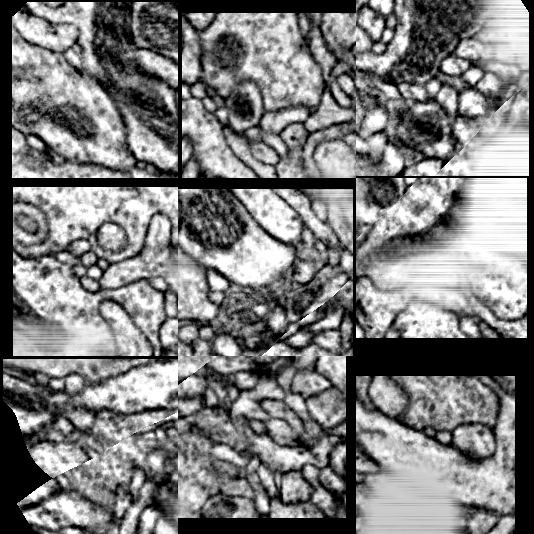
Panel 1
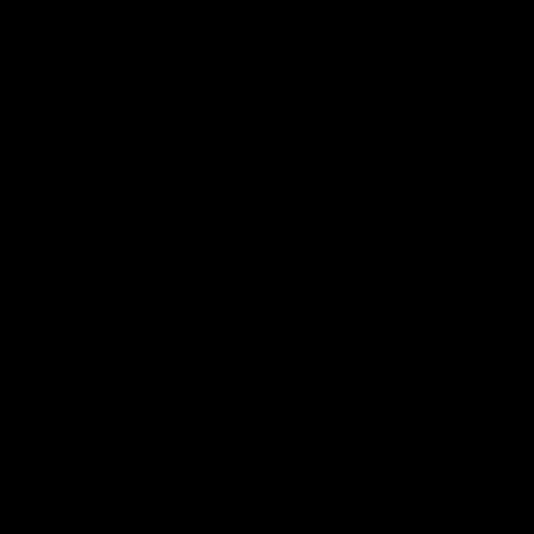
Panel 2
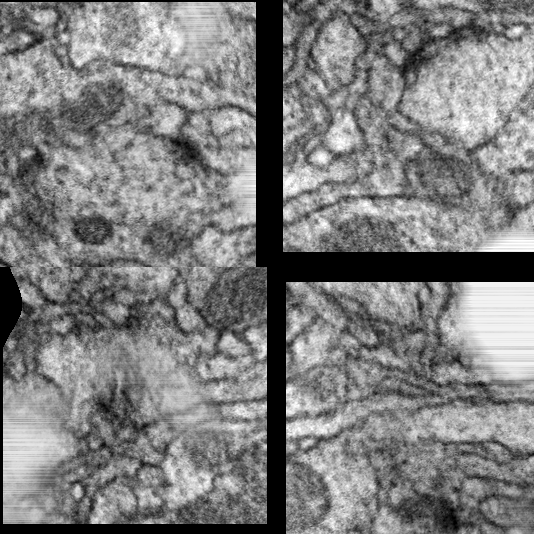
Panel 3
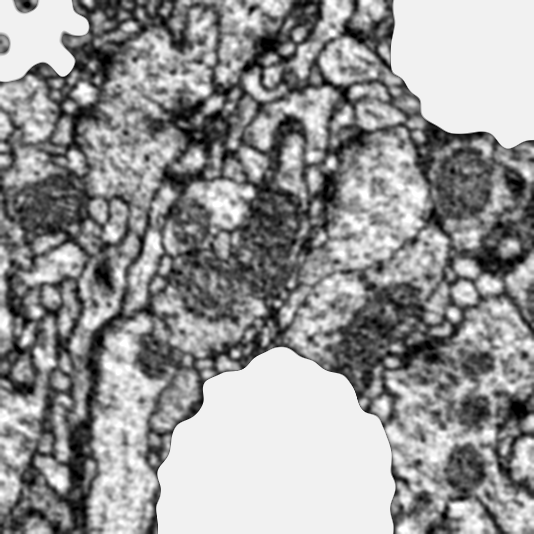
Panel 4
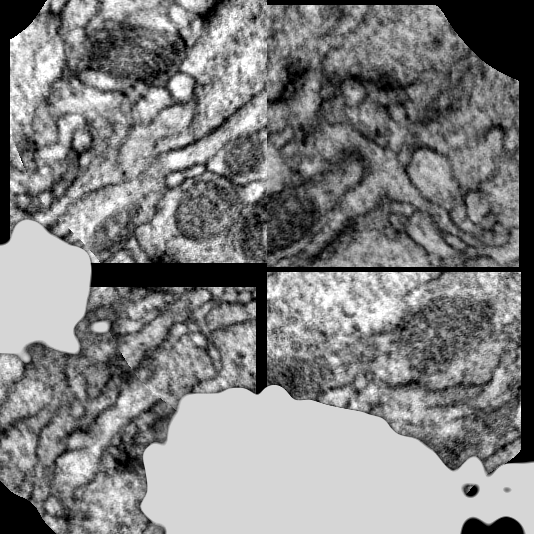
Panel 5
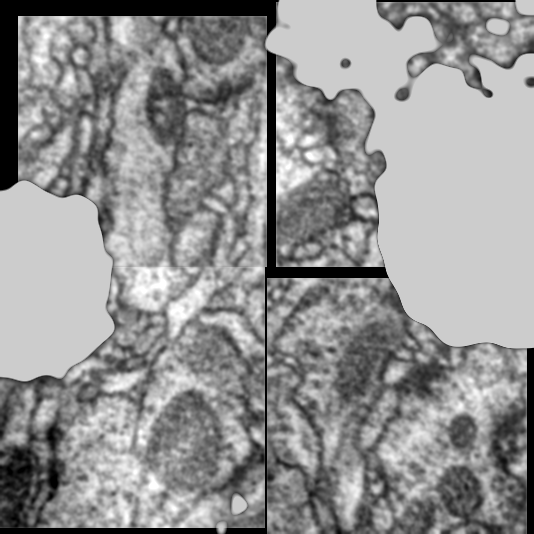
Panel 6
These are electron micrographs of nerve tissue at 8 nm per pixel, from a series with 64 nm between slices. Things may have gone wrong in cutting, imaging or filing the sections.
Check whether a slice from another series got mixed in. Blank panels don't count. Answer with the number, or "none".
1

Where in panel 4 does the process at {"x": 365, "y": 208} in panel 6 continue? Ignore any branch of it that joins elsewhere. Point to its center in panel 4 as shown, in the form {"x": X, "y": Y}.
{"x": 98, "y": 208}

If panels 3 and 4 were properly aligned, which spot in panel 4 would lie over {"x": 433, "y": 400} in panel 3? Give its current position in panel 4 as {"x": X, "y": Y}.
{"x": 94, "y": 395}

